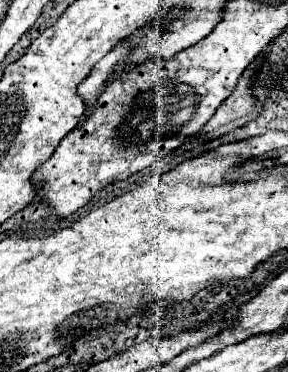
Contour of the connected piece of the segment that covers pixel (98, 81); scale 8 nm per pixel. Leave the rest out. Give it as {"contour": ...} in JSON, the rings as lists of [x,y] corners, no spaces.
{"contour":[[[95,66],[93,70],[91,70],[91,74],[79,84],[79,88],[77,88],[77,94],[83,98],[83,102],[87,104],[87,110],[91,110],[91,106],[97,102],[97,98],[99,98],[99,94],[103,92],[103,86],[105,86],[105,82],[107,82],[107,76],[103,74],[103,70],[101,70],[101,66]]]}

